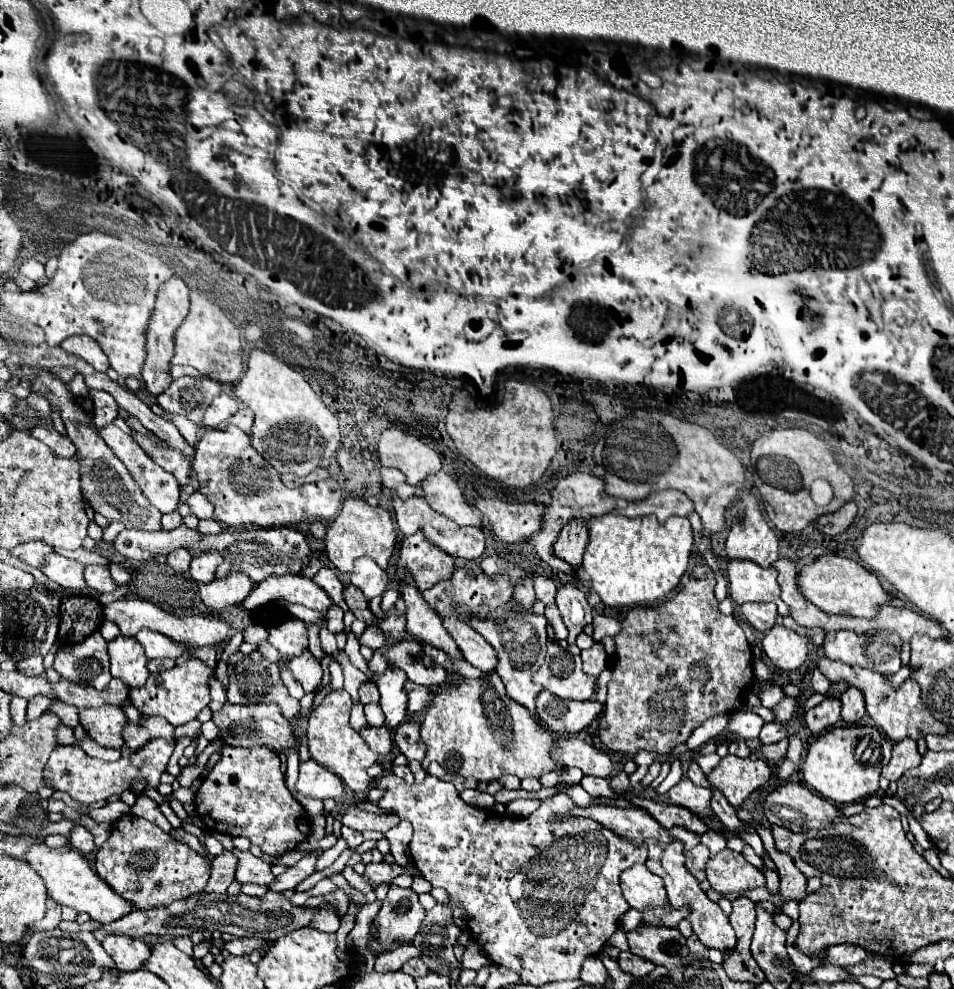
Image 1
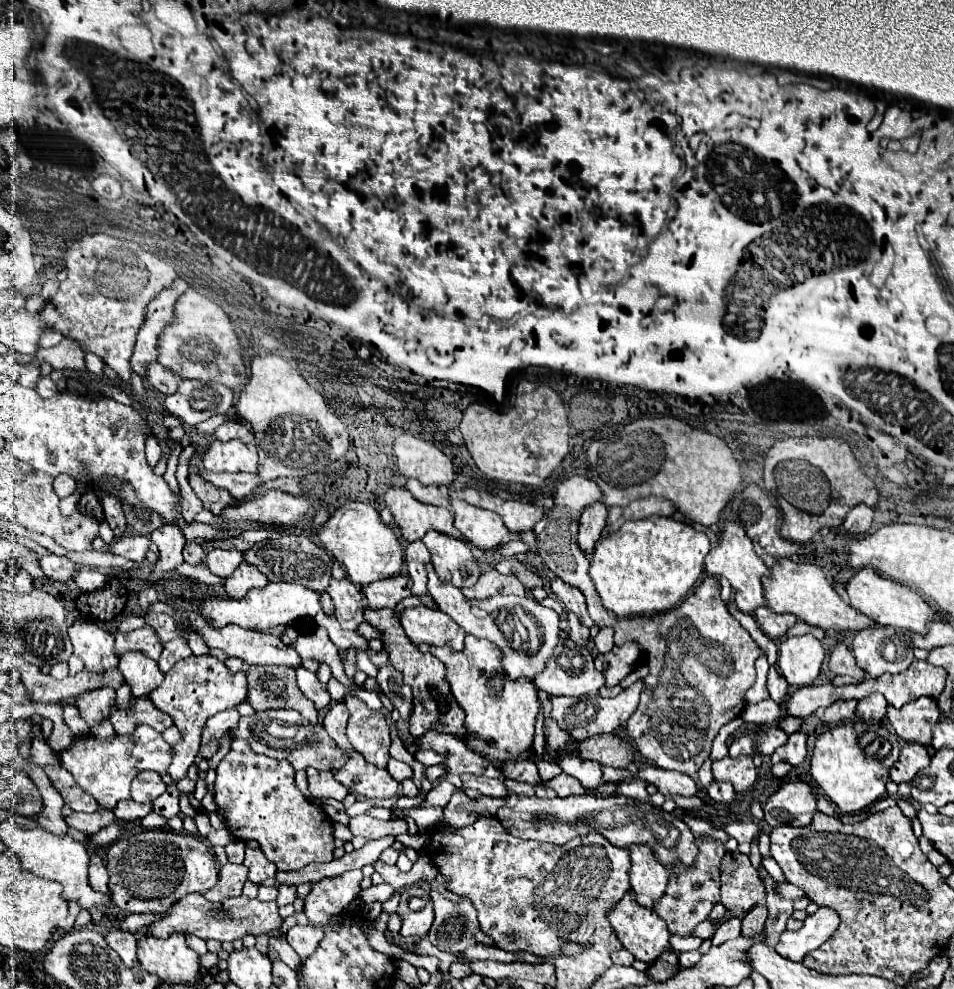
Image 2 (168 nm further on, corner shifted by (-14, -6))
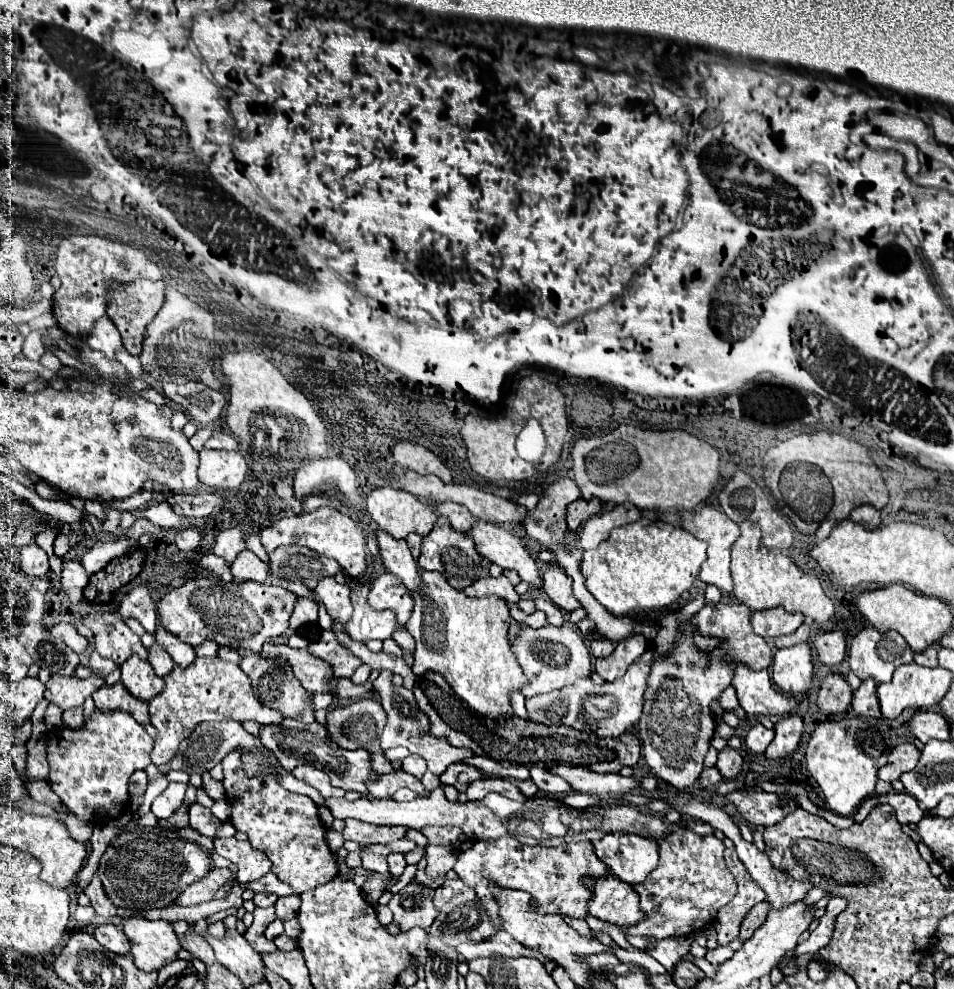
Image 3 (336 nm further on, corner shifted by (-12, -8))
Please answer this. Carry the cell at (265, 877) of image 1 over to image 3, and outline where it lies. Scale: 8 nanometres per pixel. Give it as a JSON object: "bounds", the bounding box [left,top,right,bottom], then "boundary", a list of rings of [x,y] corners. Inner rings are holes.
{"bounds":[214,838,270,882],"boundary":[[[216,838],[214,850],[238,866],[238,882],[252,882],[270,872],[270,860],[264,852],[252,848],[250,842],[236,838]]]}

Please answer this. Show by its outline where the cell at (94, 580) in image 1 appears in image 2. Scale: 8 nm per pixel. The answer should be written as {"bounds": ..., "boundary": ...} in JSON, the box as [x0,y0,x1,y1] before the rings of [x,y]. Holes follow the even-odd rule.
{"bounds":[74,568,108,592],"boundary":[[[80,568],[80,572],[76,574],[74,582],[78,584],[78,588],[82,588],[84,592],[94,592],[94,590],[100,590],[108,584],[108,576],[94,570],[94,568]]]}

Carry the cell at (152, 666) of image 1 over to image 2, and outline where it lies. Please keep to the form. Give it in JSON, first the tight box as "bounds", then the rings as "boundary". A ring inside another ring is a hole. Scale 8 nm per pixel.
{"bounds":[158,638,192,674],"boundary":[[[176,638],[172,642],[166,642],[164,650],[162,650],[162,656],[158,660],[160,670],[166,674],[166,672],[172,670],[172,666],[176,662],[180,662],[180,660],[184,660],[188,656],[192,656],[192,650],[190,650],[190,646],[188,646],[188,642],[184,638]]]}

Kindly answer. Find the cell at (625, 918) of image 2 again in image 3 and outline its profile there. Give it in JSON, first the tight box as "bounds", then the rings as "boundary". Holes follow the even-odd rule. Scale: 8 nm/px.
{"bounds":[588,872,642,926],"boundary":[[[612,872],[596,878],[592,886],[592,898],[588,900],[590,916],[616,926],[630,926],[642,920],[638,894],[632,886],[622,882]]]}

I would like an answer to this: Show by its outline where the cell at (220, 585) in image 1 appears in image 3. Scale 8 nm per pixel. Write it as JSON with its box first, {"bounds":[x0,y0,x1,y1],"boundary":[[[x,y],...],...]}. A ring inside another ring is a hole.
{"bounds":[232,550,268,582],"boundary":[[[242,550],[232,564],[232,574],[234,574],[234,582],[242,582],[242,580],[264,582],[268,568],[252,550]]]}

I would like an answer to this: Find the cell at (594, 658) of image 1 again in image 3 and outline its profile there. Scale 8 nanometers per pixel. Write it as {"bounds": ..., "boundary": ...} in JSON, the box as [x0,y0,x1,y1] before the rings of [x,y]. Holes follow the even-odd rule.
{"bounds":[596,634,648,682],"boundary":[[[634,634],[616,644],[614,652],[606,658],[596,658],[596,672],[606,680],[612,682],[624,676],[626,668],[648,648],[648,642],[642,634]]]}

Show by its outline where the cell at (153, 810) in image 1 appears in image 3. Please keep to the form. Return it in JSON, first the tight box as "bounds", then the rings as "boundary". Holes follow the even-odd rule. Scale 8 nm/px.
{"bounds":[148,658,284,764],"boundary":[[[196,658],[188,668],[176,666],[170,674],[164,676],[166,688],[160,696],[148,702],[150,722],[158,730],[154,750],[150,754],[152,764],[166,764],[170,756],[178,750],[178,744],[192,734],[192,730],[204,720],[234,720],[234,722],[258,722],[258,724],[282,724],[284,716],[260,704],[254,696],[250,678],[242,672],[238,664],[224,662],[220,658]]]}

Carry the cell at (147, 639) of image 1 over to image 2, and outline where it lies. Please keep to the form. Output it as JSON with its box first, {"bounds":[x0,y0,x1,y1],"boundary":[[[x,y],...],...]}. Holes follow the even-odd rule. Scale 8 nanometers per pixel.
{"bounds":[114,626,162,660],"boundary":[[[152,626],[138,628],[130,634],[116,632],[114,636],[116,636],[116,652],[118,654],[138,650],[138,652],[146,654],[152,660],[158,660],[160,654],[162,654],[162,640],[156,636],[156,630]]]}

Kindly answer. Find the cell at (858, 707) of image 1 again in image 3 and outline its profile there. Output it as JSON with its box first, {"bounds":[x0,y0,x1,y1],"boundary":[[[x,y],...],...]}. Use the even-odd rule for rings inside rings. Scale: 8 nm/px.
{"bounds":[852,678,882,718],"boundary":[[[866,678],[866,680],[862,680],[860,688],[854,690],[852,710],[854,710],[858,716],[864,716],[864,718],[882,718],[878,694],[876,694],[876,686],[878,686],[876,680]]]}

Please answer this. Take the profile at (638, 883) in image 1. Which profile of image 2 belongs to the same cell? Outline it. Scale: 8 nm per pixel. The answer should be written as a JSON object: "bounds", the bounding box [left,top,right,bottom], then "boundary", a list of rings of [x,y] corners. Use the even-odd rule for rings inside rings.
{"bounds":[630,846,670,908],"boundary":[[[630,846],[630,860],[630,882],[636,902],[640,902],[646,908],[652,908],[654,902],[658,902],[664,896],[670,870],[654,858],[648,846]]]}

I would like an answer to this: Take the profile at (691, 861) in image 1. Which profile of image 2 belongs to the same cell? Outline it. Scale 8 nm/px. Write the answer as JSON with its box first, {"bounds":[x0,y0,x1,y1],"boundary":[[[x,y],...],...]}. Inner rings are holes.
{"bounds":[654,840,724,936],"boundary":[[[706,840],[702,844],[698,844],[698,856],[694,862],[694,870],[688,868],[684,870],[682,866],[678,866],[678,870],[674,870],[670,874],[670,882],[668,882],[668,890],[664,894],[664,898],[660,898],[660,902],[656,902],[654,912],[668,924],[670,934],[676,936],[692,936],[694,928],[704,922],[714,904],[720,902],[720,860],[724,856],[724,844],[720,840]]]}

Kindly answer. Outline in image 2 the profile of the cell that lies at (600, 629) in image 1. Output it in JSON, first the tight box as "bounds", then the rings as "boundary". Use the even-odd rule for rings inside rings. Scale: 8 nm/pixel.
{"bounds":[594,628,614,652],"boundary":[[[600,628],[598,636],[594,638],[594,644],[598,652],[610,652],[614,648],[614,630],[612,628]]]}

